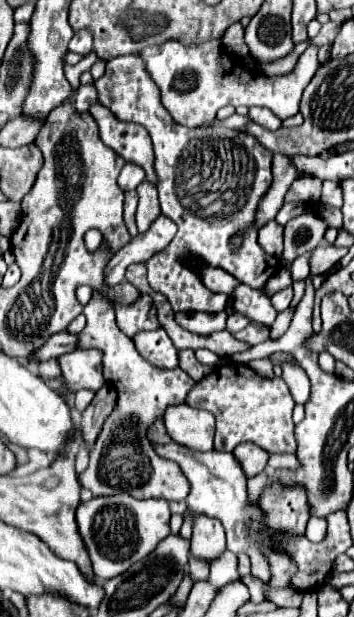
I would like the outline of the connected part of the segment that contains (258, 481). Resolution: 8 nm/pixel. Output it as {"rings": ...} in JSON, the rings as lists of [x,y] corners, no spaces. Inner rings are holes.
{"rings":[[[263,470],[263,472],[259,472],[257,476],[253,476],[251,480],[249,480],[249,500],[251,502],[255,502],[255,504],[259,504],[259,494],[261,494],[261,490],[263,490],[263,486],[267,484],[269,480],[267,480],[267,472]]]}

